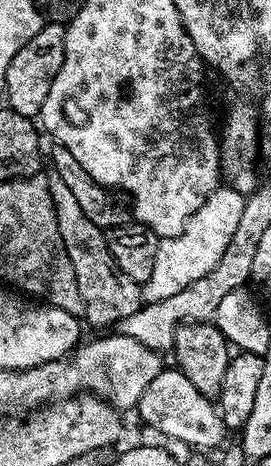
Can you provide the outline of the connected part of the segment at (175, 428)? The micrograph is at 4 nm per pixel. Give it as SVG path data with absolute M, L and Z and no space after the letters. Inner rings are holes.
M161 369L158 377L146 385L138 404L138 412L160 435L168 439L177 439L180 443L192 447L188 449L208 449L216 447L224 439L226 428L224 418L220 416L217 404L202 393L178 369Z

